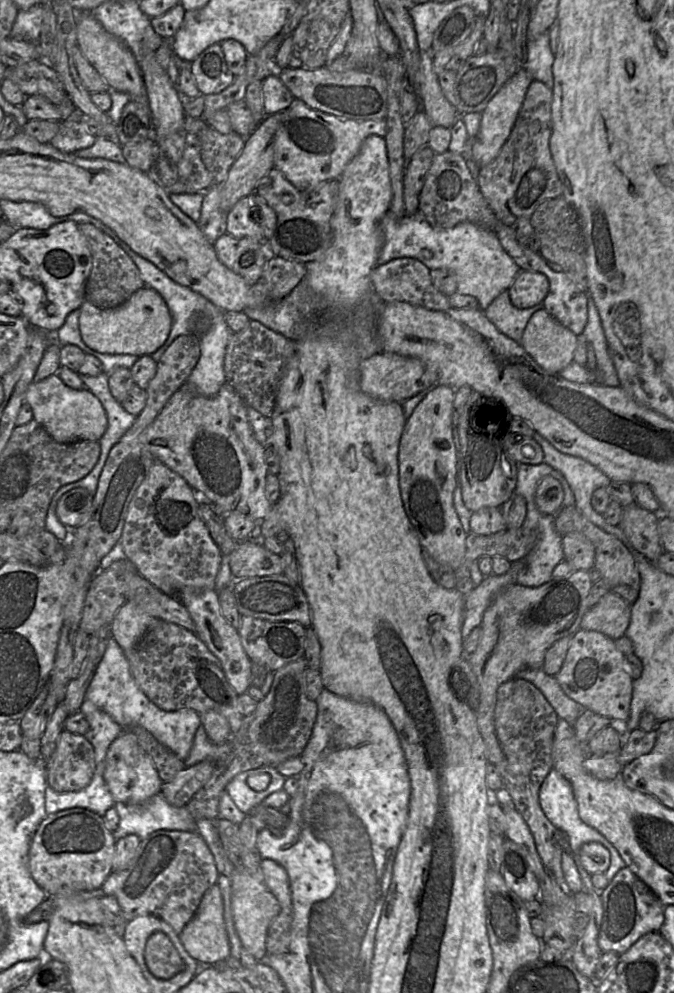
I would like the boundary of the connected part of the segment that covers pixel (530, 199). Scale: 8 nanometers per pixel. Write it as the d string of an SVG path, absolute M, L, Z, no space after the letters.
M534 79L507 141L497 157L480 168L479 188L498 220L508 226L520 217L532 217L541 203L563 194L550 148L552 101L553 89Z

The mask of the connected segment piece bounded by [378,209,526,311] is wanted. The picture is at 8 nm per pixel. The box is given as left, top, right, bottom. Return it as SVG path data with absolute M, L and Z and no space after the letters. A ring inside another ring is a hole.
M389 209L388 213L385 215L385 217L382 220L381 226L382 226L382 231L383 231L383 245L382 245L379 258L378 258L378 266L381 266L396 258L407 257L407 258L415 258L421 261L430 270L441 269L441 268L451 270L457 276L457 281L458 281L457 292L462 295L470 295L470 296L475 297L478 300L479 308L482 311L487 309L487 307L493 302L493 300L497 296L499 296L503 291L508 290L510 288L511 284L513 283L517 275L520 273L520 271L526 271L526 270L521 270L519 266L515 263L513 258L506 252L506 250L503 248L495 231L482 228L471 222L462 222L450 229L438 229L429 224L429 222L426 220L425 216L420 212L420 210L418 210L416 213L412 215L404 215L402 218L398 219L398 218L392 217L390 213L390 209Z

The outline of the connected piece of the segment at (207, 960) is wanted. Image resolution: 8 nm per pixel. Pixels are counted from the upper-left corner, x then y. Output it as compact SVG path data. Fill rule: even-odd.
M218 884L206 891L194 918L180 934L180 939L190 956L202 965L215 966L230 958L224 903Z

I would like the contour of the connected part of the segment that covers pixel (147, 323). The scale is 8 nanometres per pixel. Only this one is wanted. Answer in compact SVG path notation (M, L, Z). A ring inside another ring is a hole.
M148 286L137 290L115 308L102 309L84 301L79 310L79 329L83 341L103 354L150 356L164 345L172 328L172 317L164 299Z

